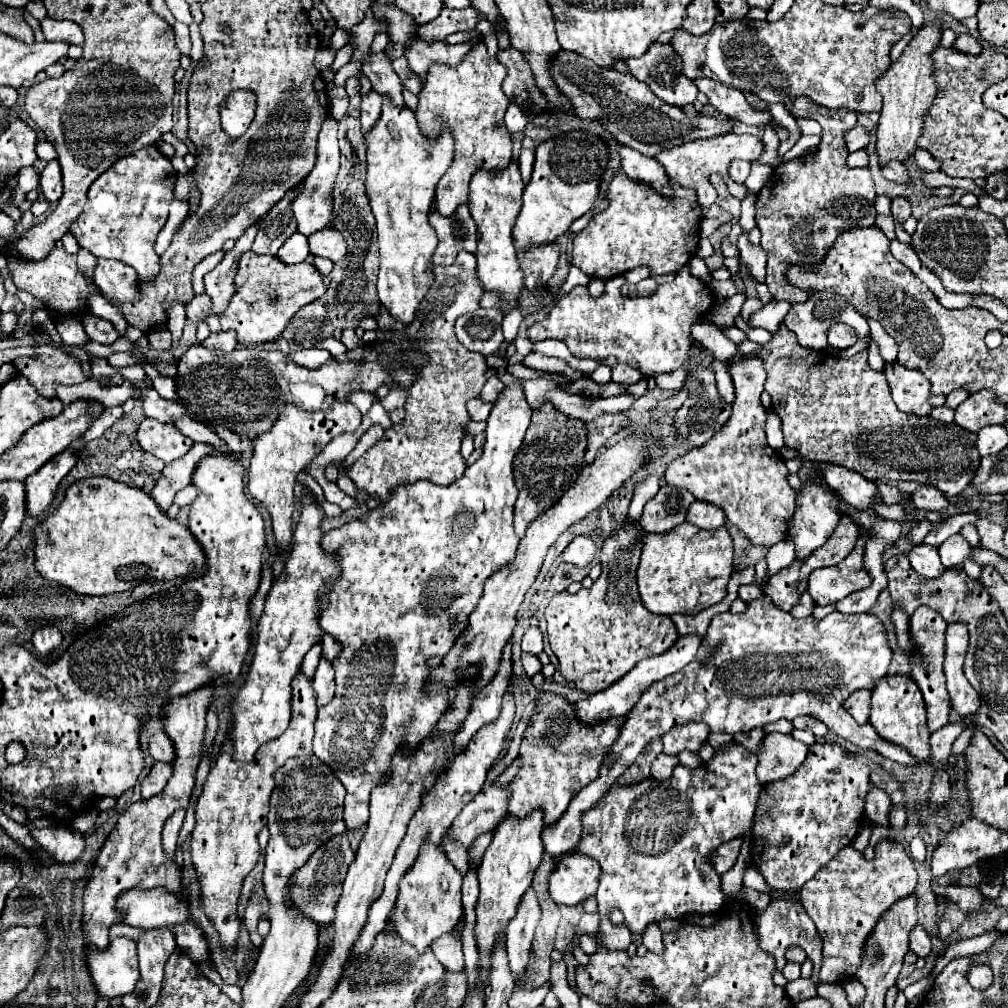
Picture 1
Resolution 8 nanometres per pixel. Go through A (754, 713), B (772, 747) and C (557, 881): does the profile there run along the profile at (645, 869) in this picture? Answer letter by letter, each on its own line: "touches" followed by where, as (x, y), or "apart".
A: touches (589, 809)
B: touches (756, 772)
C: touches (598, 865)

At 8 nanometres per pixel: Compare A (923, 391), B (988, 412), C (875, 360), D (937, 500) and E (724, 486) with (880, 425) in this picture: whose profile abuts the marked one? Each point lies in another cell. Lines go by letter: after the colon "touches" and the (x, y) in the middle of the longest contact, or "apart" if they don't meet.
A: touches (895, 403)
B: touches (964, 428)
C: touches (868, 362)
D: touches (935, 488)
E: touches (762, 365)

